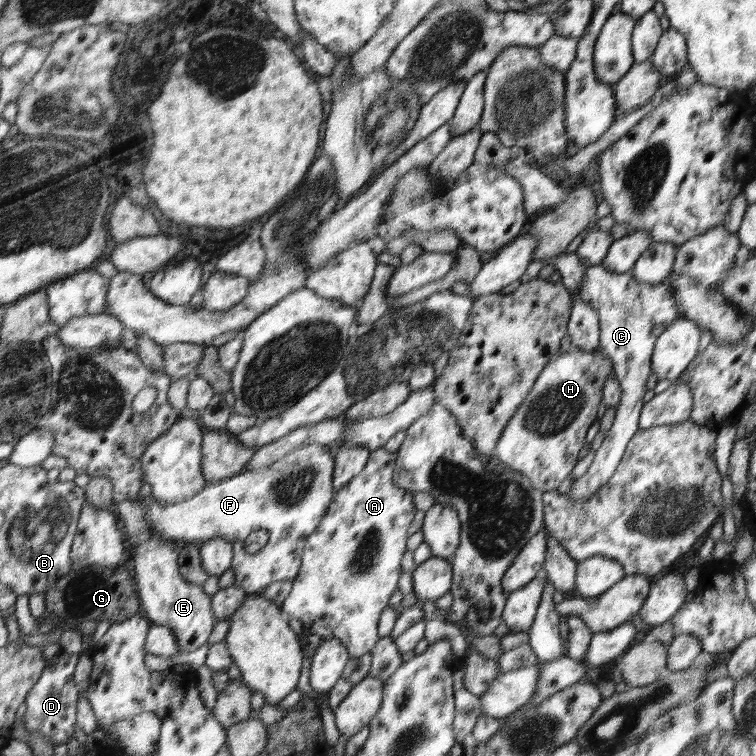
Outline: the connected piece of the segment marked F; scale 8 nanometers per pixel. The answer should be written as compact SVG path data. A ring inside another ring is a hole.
M312 443L292 449L286 456L274 464L268 465L268 468L260 468L256 472L237 473L228 480L218 482L218 484L210 484L194 499L188 499L182 503L164 505L164 502L158 501L153 495L146 498L138 497L137 499L140 504L146 506L146 522L150 524L152 532L162 534L168 540L178 541L182 539L191 543L206 542L209 539L219 537L230 541L234 546L234 562L231 563L230 568L236 574L234 585L244 590L246 594L253 594L253 592L259 591L272 582L292 581L299 574L301 570L300 558L303 558L302 550L306 550L306 540L318 530L323 516L327 515L331 501L335 497L334 469L335 457L331 447ZM260 529L270 533L268 544L254 554L245 552L244 541L252 532Z

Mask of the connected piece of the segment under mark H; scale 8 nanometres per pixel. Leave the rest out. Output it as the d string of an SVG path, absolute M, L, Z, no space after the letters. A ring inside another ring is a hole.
M571 348L560 353L560 356L555 357L542 369L530 394L520 402L516 412L502 430L494 447L494 454L498 456L498 460L526 476L536 490L544 494L557 491L560 482L574 471L574 466L578 462L578 454L584 446L586 430L590 428L592 420L598 418L600 414L598 406L600 402L603 402L606 382L612 378L615 378L614 360L611 360L602 348L597 348L597 350Z

